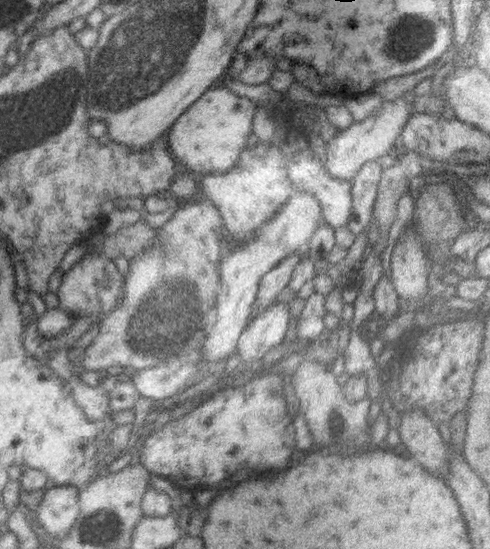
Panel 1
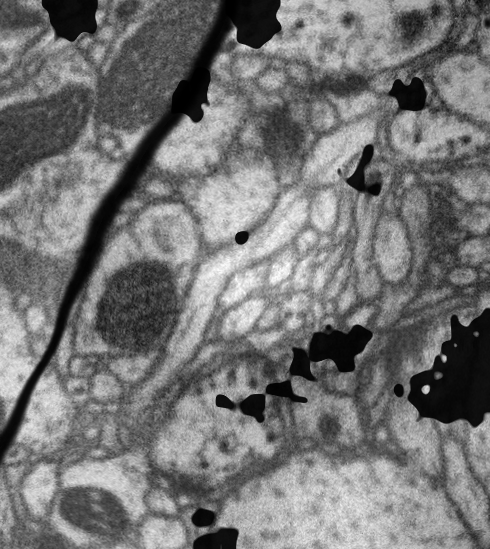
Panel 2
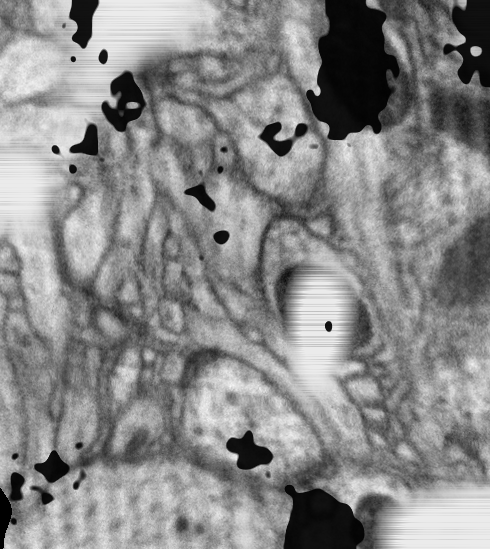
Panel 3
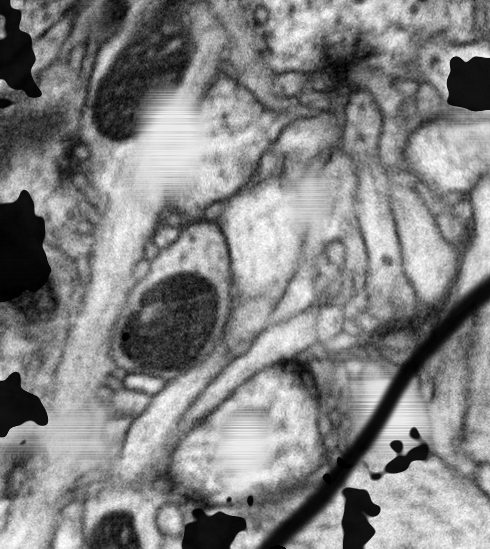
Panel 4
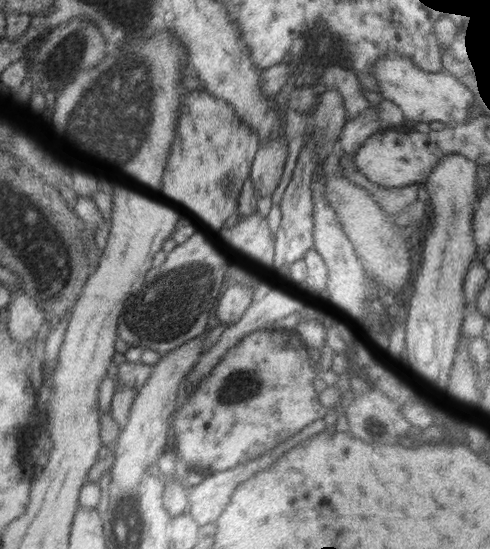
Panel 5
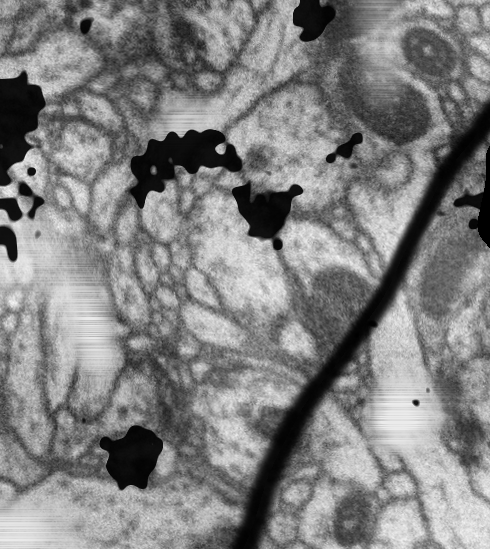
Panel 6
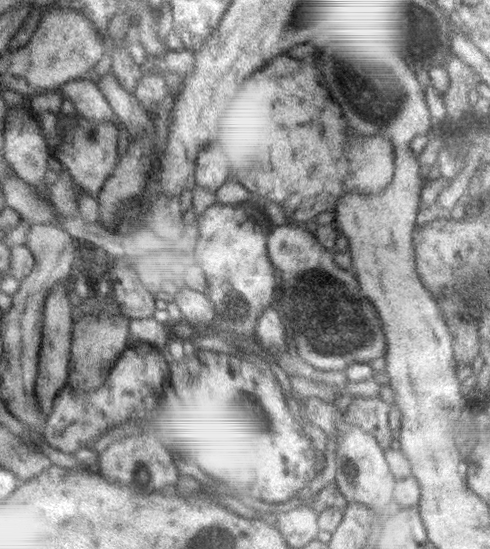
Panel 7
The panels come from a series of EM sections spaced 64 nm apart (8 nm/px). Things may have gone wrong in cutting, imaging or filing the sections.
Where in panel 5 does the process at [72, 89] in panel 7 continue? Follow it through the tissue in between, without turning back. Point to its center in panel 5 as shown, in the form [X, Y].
[366, 125]

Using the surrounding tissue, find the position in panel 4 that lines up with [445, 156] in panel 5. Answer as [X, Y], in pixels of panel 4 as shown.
[488, 159]

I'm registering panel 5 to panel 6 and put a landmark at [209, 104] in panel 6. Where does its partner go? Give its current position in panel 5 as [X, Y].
[275, 105]

